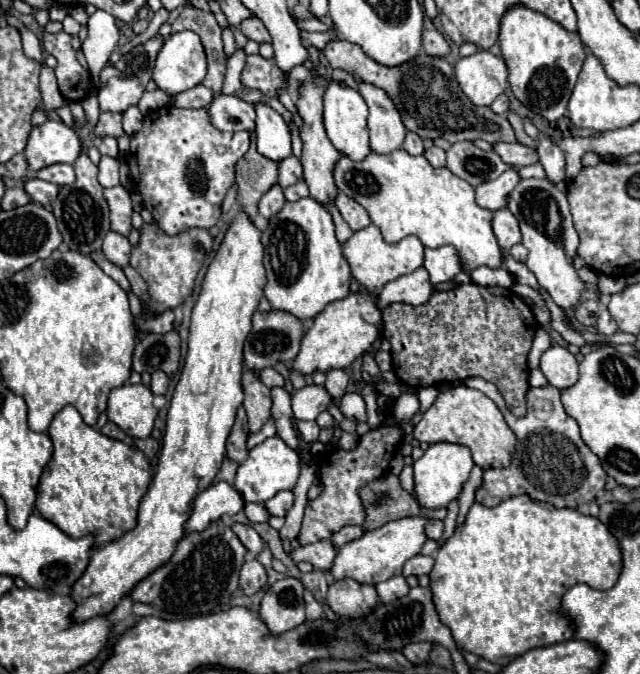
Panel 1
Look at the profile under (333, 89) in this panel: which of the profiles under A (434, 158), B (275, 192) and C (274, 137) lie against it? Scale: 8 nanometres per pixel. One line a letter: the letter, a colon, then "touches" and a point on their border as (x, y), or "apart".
A: apart
B: apart
C: apart

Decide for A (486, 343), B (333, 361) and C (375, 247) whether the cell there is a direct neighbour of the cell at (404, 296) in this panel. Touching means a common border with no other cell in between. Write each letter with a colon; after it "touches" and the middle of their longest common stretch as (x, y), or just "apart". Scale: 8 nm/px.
A: touches (410, 303)
B: touches (376, 303)
C: touches (398, 277)

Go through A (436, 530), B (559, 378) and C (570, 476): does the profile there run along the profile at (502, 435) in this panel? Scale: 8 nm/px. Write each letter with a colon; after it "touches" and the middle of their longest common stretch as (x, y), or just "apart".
A: apart
B: apart
C: touches (503, 419)

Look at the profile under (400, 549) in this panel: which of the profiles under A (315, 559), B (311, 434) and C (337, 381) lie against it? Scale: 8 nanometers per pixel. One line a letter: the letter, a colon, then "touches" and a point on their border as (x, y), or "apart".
A: touches (333, 561)
B: apart
C: apart

